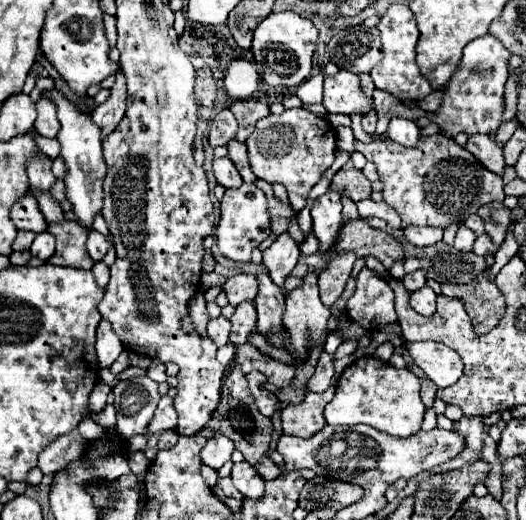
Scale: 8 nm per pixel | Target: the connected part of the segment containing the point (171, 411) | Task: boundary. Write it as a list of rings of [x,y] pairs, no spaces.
[[[165,395],[165,397],[161,397],[159,407],[155,411],[155,417],[153,417],[145,435],[163,433],[163,431],[173,429],[173,427],[177,427],[177,413],[175,413],[175,407],[173,407],[173,399]]]

